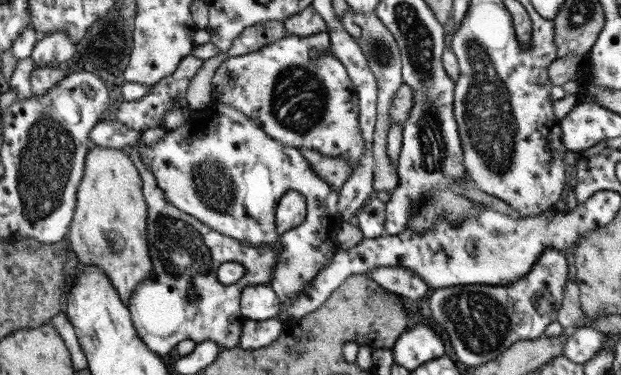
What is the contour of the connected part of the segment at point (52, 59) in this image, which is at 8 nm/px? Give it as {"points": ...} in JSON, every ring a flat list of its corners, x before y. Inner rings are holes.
{"points":[[55,30,40,36,30,57,35,66,56,66,72,59,75,53,75,43,66,36,65,32]]}

